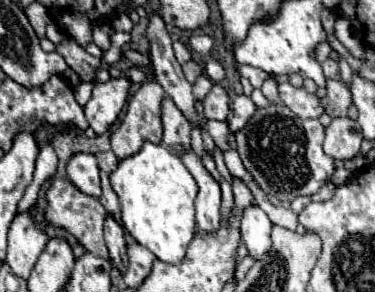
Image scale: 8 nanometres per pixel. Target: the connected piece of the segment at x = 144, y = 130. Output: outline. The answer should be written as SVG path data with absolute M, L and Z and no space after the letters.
M147 80L131 96L127 112L119 128L111 134L111 150L119 160L133 156L141 150L143 142L159 144L163 136L161 128L161 100L165 92L159 82Z

